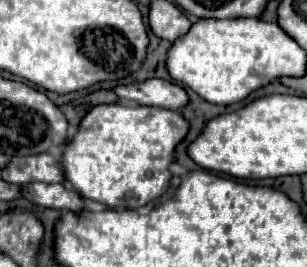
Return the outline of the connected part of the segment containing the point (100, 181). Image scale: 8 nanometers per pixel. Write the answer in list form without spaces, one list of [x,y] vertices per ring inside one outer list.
[[[125,104],[91,106],[79,122],[77,136],[63,146],[61,166],[65,182],[83,198],[101,202],[109,208],[145,206],[165,192],[171,178],[169,164],[173,162],[173,150],[177,142],[185,138],[187,130],[189,122],[173,110]]]

